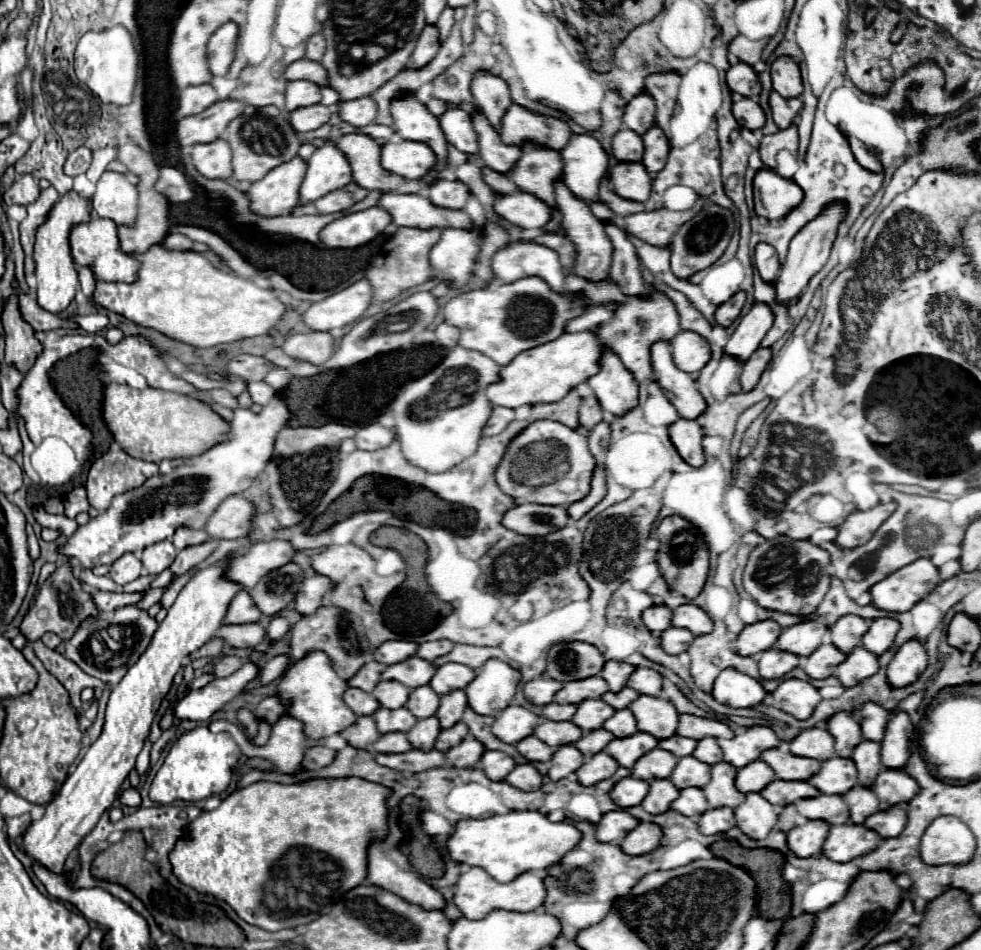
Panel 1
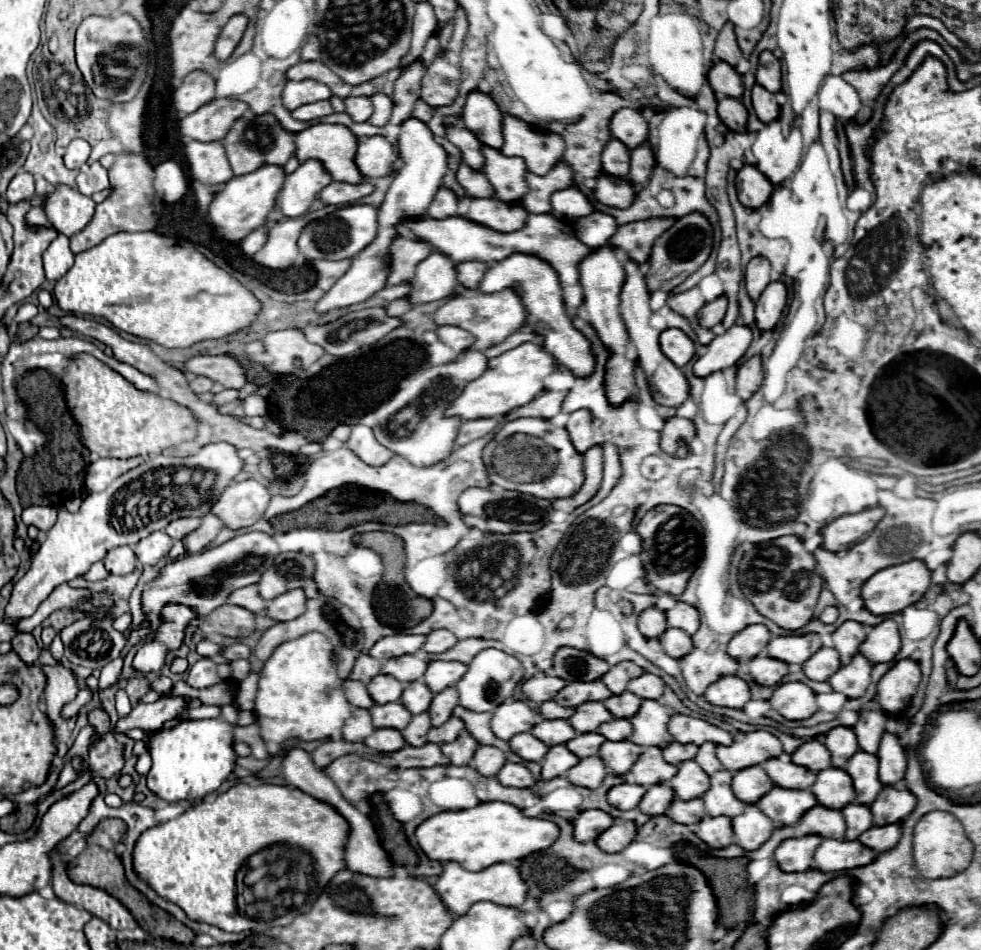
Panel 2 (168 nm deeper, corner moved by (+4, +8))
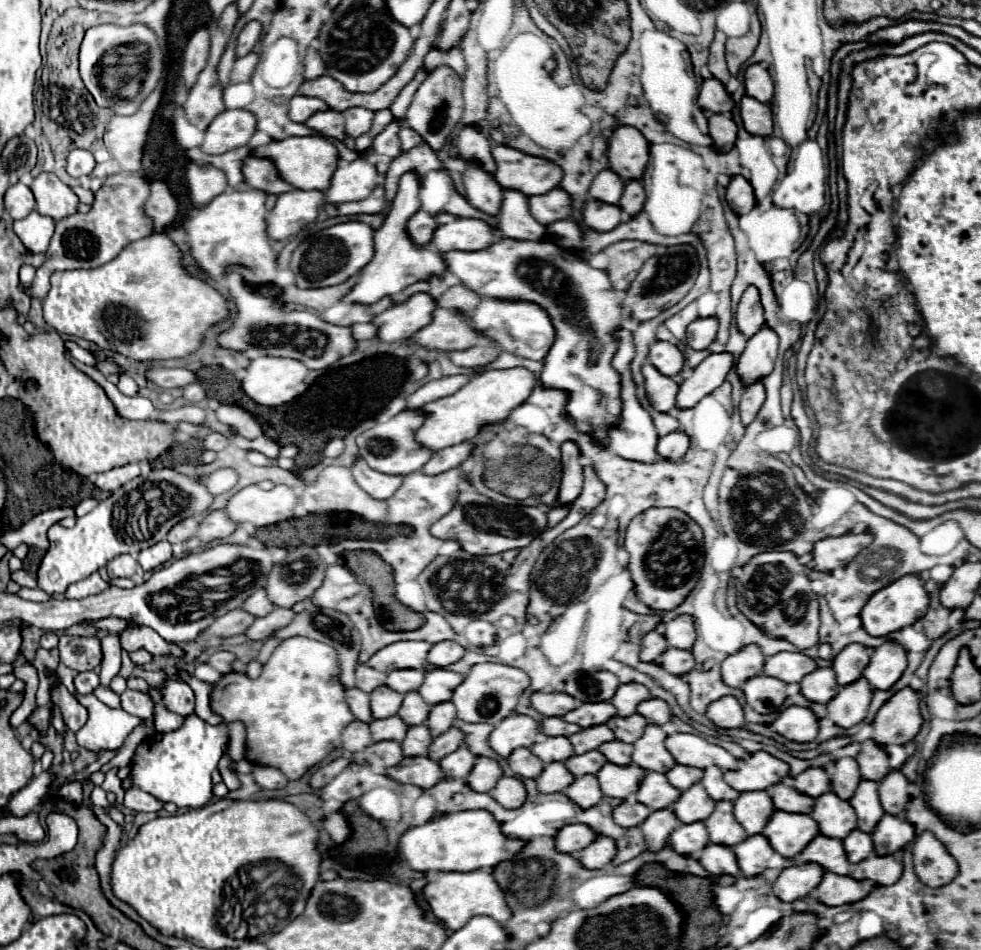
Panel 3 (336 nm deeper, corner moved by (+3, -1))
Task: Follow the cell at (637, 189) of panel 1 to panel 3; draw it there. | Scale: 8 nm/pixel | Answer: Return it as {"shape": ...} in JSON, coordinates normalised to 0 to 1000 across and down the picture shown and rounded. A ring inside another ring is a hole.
{"shape":[[[600,211],[594,221],[594,236],[609,244],[625,242],[627,238],[633,236],[633,229],[635,229],[635,223],[631,221],[631,217],[619,217],[607,211]]]}

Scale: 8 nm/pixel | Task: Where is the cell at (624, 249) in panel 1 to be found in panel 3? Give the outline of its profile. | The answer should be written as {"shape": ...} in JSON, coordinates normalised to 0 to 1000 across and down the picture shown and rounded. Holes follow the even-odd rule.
{"shape":[[[664,383],[655,385],[657,396],[657,415],[664,423],[664,427],[670,434],[682,434],[688,429],[688,415],[692,411],[692,404],[688,404],[684,398],[676,398]]]}

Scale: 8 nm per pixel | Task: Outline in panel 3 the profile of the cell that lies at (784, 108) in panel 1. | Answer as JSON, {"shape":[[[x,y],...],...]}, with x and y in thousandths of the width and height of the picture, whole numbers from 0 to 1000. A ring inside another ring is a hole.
{"shape":[[[757,103],[755,105],[755,126],[757,126],[757,133],[764,141],[770,141],[770,143],[786,143],[788,139],[788,124],[786,124],[786,114],[784,109],[778,109],[770,103]]]}

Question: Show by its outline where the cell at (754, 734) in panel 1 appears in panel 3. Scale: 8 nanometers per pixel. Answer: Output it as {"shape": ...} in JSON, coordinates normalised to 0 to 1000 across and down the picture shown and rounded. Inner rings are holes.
{"shape":[[[782,792],[764,794],[757,800],[757,811],[739,815],[739,823],[751,834],[770,834],[782,832],[788,825],[794,825],[804,817],[804,806]]]}

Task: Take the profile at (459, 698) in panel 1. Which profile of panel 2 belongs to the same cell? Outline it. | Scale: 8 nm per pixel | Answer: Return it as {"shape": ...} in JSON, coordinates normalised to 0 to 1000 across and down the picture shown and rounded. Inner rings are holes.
{"shape":[[[455,723],[453,727],[444,729],[438,740],[438,746],[436,746],[436,751],[440,755],[440,763],[446,765],[446,763],[455,761],[457,755],[461,753],[461,746],[465,740],[467,740],[467,727],[463,723]]]}

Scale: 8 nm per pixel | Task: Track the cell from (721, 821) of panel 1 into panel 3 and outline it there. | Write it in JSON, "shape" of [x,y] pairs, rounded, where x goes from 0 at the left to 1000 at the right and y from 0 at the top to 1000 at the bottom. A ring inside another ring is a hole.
{"shape":[[[721,888],[717,895],[713,895],[713,899],[708,899],[708,905],[725,922],[753,922],[755,920],[747,895],[737,895],[737,891]]]}

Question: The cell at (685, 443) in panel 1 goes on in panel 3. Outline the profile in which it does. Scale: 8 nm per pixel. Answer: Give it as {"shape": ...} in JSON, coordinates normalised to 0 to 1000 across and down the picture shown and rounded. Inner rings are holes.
{"shape":[[[684,455],[676,461],[672,461],[670,478],[678,484],[692,484],[698,480],[700,472],[702,472],[702,459],[696,455]]]}

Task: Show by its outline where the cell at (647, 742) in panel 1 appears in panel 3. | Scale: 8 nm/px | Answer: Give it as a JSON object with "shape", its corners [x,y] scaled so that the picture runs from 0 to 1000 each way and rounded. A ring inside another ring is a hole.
{"shape":[[[619,802],[615,811],[611,811],[609,821],[611,821],[615,838],[637,842],[639,838],[651,832],[651,825],[657,819],[657,815],[660,815],[657,811],[651,811],[651,806],[645,806],[645,804],[643,806],[623,806],[623,802]]]}

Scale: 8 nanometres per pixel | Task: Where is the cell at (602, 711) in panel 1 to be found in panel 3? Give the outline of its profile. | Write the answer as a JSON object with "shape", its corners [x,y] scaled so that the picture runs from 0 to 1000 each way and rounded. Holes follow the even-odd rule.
{"shape":[[[615,762],[615,764],[602,764],[592,768],[590,773],[584,773],[580,777],[580,781],[586,787],[586,794],[596,794],[600,789],[609,789],[613,783],[627,779],[627,773],[623,773],[623,768]]]}

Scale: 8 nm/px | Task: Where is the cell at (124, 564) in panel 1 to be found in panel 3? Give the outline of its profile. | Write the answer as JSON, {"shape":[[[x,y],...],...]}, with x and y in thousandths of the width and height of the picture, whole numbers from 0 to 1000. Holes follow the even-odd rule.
{"shape":[[[123,583],[109,592],[109,604],[111,608],[136,608],[142,594],[134,583]]]}

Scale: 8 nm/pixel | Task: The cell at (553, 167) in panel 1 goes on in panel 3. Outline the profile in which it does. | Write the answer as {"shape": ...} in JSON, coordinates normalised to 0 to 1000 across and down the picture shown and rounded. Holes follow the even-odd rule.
{"shape":[[[566,198],[558,204],[539,208],[539,221],[549,236],[560,238],[568,232],[576,232],[582,227],[582,208],[578,208],[574,200]]]}

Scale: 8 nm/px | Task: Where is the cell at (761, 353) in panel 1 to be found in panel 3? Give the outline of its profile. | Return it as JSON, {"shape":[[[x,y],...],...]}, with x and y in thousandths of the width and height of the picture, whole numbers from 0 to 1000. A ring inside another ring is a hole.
{"shape":[[[772,402],[770,406],[759,408],[759,413],[755,417],[755,425],[753,425],[755,442],[757,442],[759,448],[764,448],[770,442],[770,438],[772,438],[778,423],[780,423],[780,411],[778,411],[776,402]]]}

